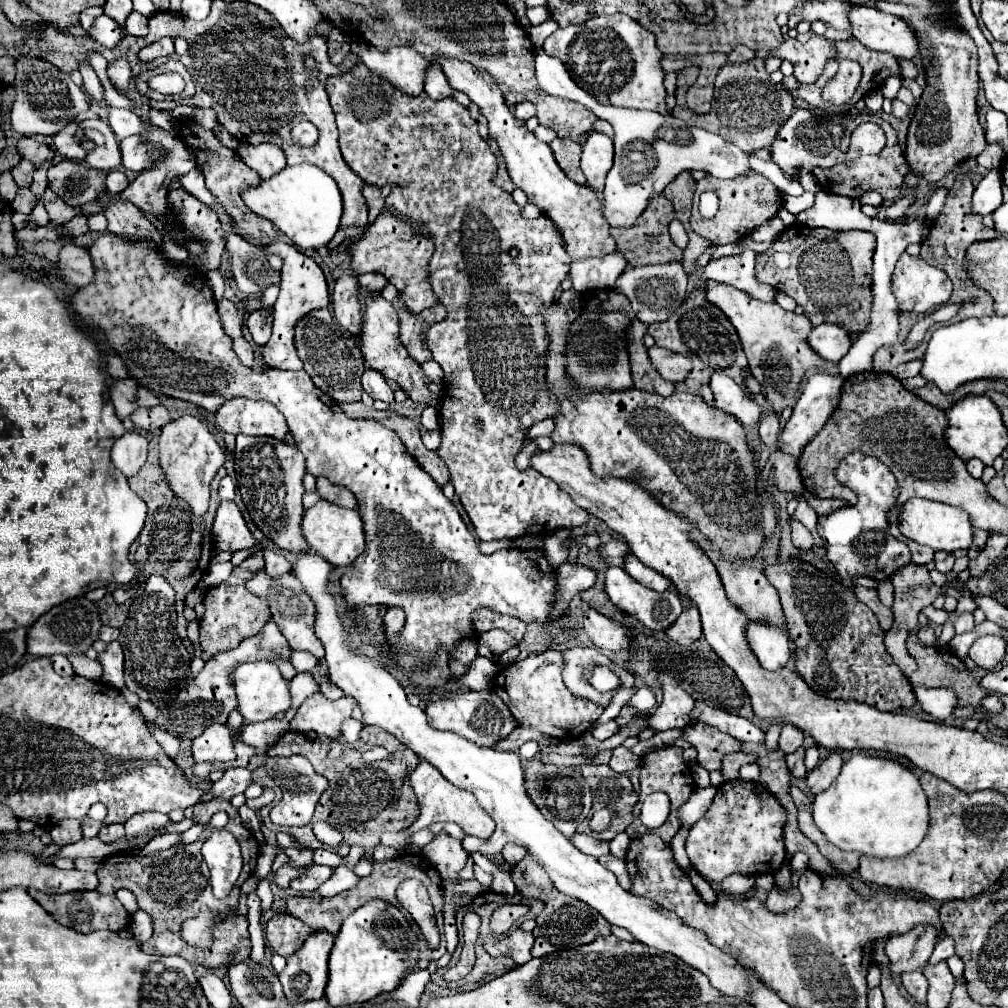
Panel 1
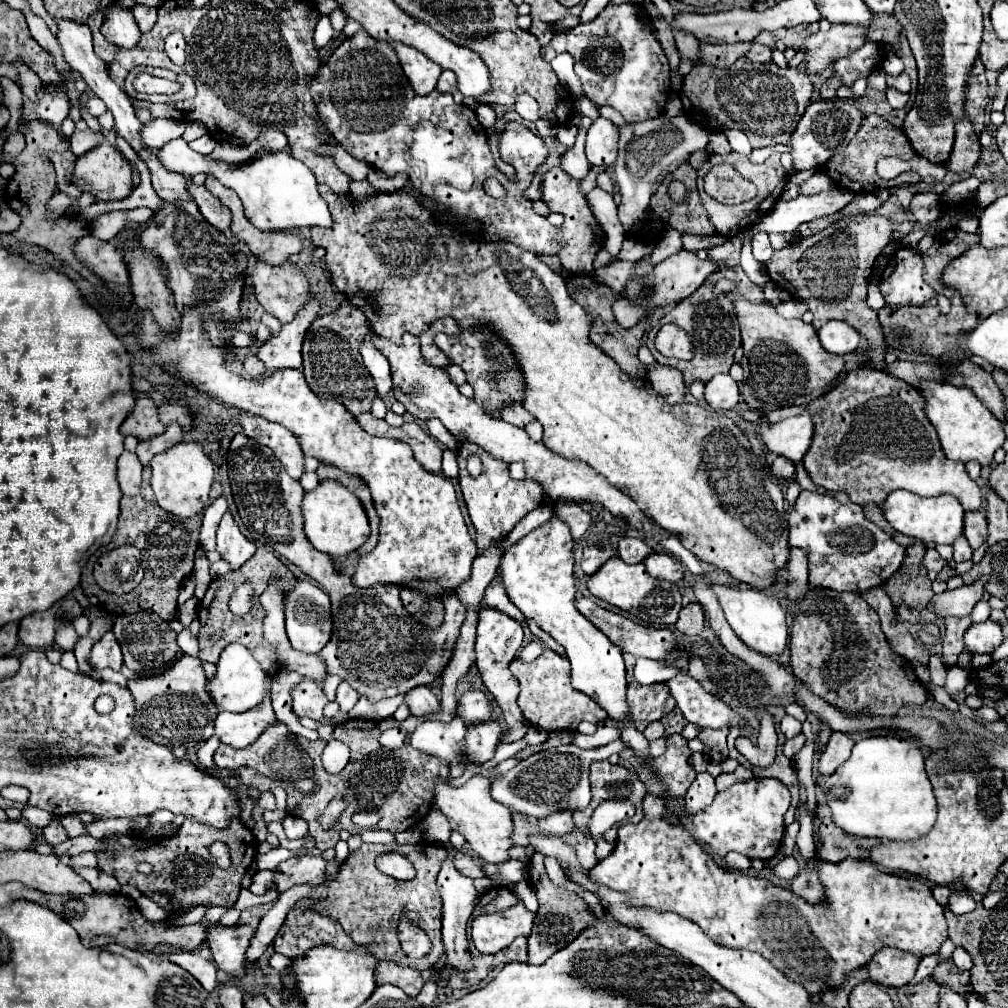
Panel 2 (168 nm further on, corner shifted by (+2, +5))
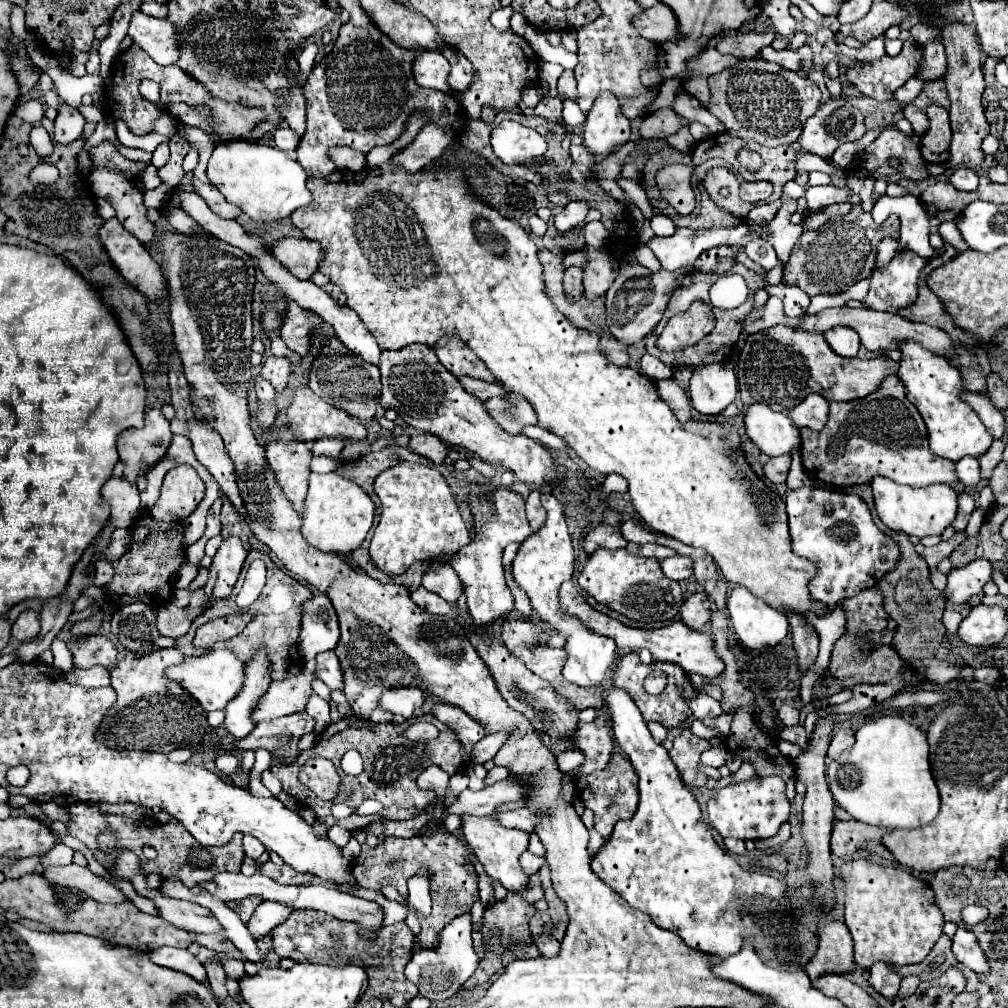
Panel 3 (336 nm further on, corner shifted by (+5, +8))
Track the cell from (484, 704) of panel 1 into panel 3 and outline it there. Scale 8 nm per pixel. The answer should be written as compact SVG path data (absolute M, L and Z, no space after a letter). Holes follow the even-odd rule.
M414 686L392 688L380 696L382 710L392 712L392 714L400 714L404 718L410 718L412 712L418 706L422 706L422 702L424 702L424 694L420 688L414 688Z

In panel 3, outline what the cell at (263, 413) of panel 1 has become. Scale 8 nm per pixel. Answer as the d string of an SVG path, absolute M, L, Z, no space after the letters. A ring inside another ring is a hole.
M272 442L266 448L268 464L276 474L276 480L284 496L292 502L298 516L304 516L304 500L308 492L312 450L304 442Z

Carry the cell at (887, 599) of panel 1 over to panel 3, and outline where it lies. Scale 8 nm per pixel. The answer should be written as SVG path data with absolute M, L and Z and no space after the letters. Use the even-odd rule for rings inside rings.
M976 558L962 568L952 568L948 574L948 586L944 590L946 600L952 604L966 604L972 596L980 594L990 580L992 564L984 558Z

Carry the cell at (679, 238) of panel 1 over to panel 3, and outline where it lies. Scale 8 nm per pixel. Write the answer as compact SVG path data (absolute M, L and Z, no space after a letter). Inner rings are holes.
M642 246L642 248L636 250L636 260L638 260L638 264L642 264L644 268L648 268L650 272L658 272L658 268L660 268L658 258L656 258L656 256L650 252L650 248L646 248L646 246Z

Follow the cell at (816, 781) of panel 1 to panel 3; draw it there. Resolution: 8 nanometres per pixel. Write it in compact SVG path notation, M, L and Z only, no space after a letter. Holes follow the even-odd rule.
M840 728L840 730L836 730L836 734L832 736L832 742L830 742L830 748L828 748L828 758L830 760L838 758L852 744L854 744L854 730L852 728Z

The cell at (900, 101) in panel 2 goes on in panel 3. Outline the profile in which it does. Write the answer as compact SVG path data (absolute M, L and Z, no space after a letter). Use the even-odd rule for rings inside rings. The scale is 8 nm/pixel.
M912 78L912 80L908 80L902 88L898 88L896 90L896 94L894 94L894 98L896 100L900 100L902 104L910 104L922 90L924 90L924 80L918 80L918 78Z

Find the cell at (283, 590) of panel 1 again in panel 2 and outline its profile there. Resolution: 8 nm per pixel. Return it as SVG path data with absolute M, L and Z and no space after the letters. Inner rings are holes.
M295 579L293 589L287 591L285 595L285 625L287 625L287 637L293 649L301 653L319 653L329 641L331 627L333 627L329 595L325 595L323 589L319 589L317 585L305 579Z

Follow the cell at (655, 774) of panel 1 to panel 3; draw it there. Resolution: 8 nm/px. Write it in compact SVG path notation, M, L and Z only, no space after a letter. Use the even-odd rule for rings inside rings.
M684 730L682 736L674 740L674 748L670 750L672 762L678 766L680 778L688 786L704 786L708 776L700 772L700 754L710 748L708 740L694 736L690 730Z

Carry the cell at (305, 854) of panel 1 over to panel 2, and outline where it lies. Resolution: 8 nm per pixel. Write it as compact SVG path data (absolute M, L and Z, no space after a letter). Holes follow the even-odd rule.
M257 871L253 875L253 883L249 891L255 895L263 895L271 887L271 883L273 883L273 871Z

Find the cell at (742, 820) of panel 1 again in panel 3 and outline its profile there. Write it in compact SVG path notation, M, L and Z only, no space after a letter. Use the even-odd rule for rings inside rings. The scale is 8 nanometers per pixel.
M776 776L768 778L750 778L746 782L728 784L716 790L714 798L708 802L708 822L726 838L740 838L740 840L758 840L758 838L772 838L780 824L788 820L790 802L784 792L782 780Z

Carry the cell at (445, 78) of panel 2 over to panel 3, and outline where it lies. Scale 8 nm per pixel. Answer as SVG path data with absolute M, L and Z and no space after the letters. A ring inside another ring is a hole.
M446 48L442 50L442 54L450 60L452 64L452 70L450 70L450 76L448 76L448 84L454 92L466 92L470 88L470 84L474 82L474 66L472 62L462 56L462 52L458 50L452 50L452 48Z

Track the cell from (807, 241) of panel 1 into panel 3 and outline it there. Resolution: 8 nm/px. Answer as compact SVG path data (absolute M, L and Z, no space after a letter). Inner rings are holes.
M856 204L850 214L838 216L830 222L814 232L804 232L800 236L800 240L796 242L796 250L792 252L784 270L784 280L790 286L802 288L810 298L818 294L846 292L852 284L860 280L860 272L862 276L868 276L872 272L878 244L884 238L900 238L900 220L896 214L892 214L884 224L876 226L872 214L864 212L860 204Z

